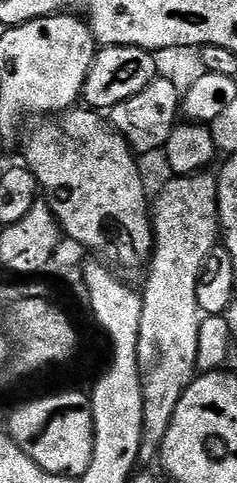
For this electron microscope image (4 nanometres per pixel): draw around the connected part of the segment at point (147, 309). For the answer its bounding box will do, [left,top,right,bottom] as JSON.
[137,172,221,451]

